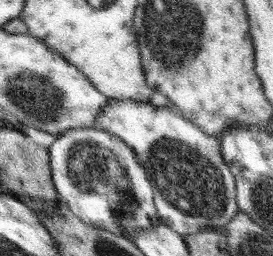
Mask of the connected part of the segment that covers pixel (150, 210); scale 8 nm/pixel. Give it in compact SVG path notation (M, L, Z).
M85 127L64 131L49 148L49 163L52 182L58 197L67 201L69 209L82 221L88 222L99 229L106 229L115 235L132 240L132 232L148 227L157 227L161 223L156 205L154 204L153 186L145 168L136 158L131 146L115 138L107 130Z

